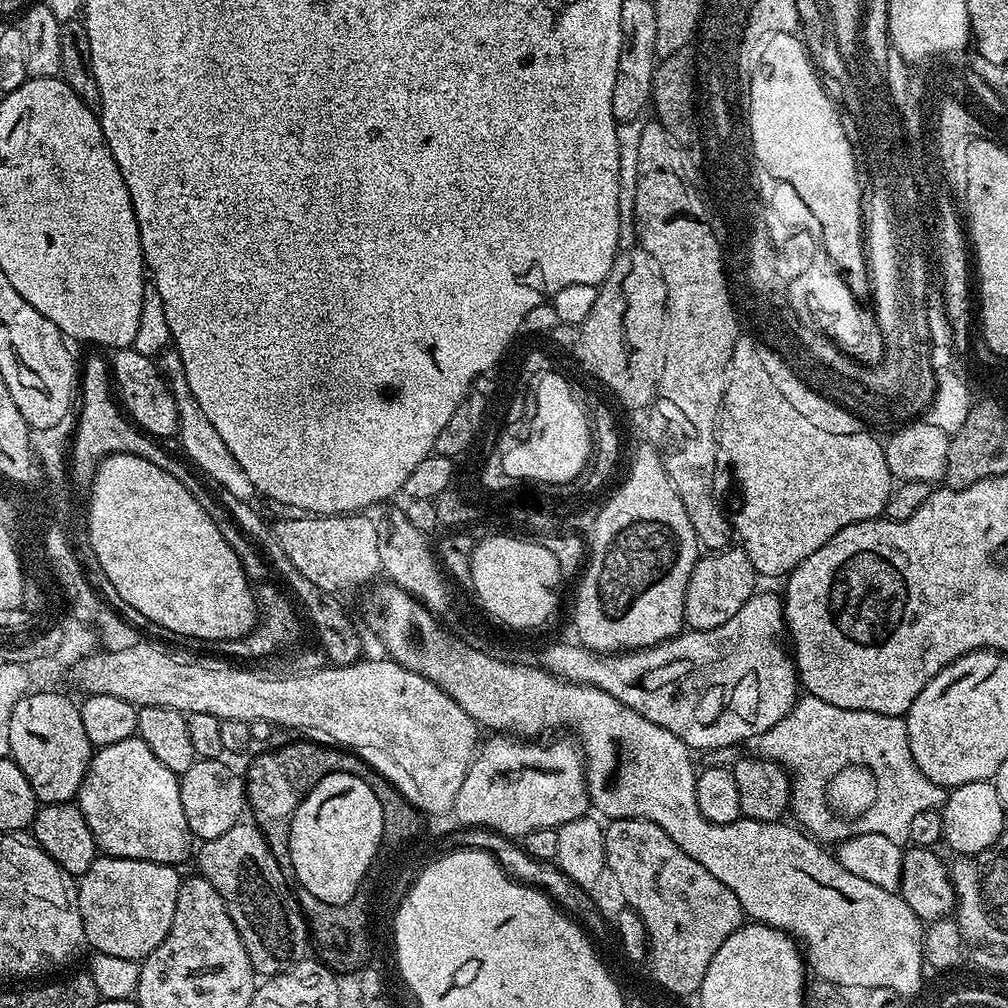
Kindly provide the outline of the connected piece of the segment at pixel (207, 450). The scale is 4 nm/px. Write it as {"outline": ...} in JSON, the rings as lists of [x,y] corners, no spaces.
{"outline":[[[169,346],[160,353],[158,367],[178,406],[176,436],[178,441],[180,440],[181,450],[185,452],[183,455],[186,457],[187,463],[201,477],[217,483],[220,489],[228,490],[236,498],[251,501],[257,495],[256,488],[250,482],[250,478],[246,478],[246,470],[242,470],[242,466],[238,466],[234,454],[230,454],[230,450],[226,450],[226,442],[222,442],[218,430],[214,430],[213,424],[210,423],[210,418],[206,418],[202,406],[198,406],[198,398],[194,398],[194,394],[190,394],[190,382],[186,382],[186,370],[182,366],[182,358],[177,354],[175,347]]]}

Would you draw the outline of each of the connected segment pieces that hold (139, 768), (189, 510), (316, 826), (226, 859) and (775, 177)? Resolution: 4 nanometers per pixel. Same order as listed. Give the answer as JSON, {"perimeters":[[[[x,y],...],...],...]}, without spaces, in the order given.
{"perimeters":[[[[137,735],[131,736],[129,740],[114,742],[114,746],[106,746],[93,755],[78,793],[78,807],[86,818],[86,826],[90,826],[90,834],[97,849],[103,855],[180,866],[187,858],[188,851],[189,856],[193,851],[194,837],[182,810],[177,773],[166,770],[166,766],[154,758],[150,746],[146,746],[146,742],[142,742]]],[[[123,452],[122,454],[105,456],[94,469],[91,489],[86,497],[86,506],[87,504],[88,544],[92,547],[92,552],[96,555],[96,560],[100,563],[100,568],[104,571],[109,586],[120,595],[120,600],[124,603],[124,606],[138,610],[139,614],[144,614],[150,622],[164,627],[176,638],[177,636],[189,636],[192,640],[209,640],[209,642],[239,640],[240,637],[247,636],[255,628],[258,605],[253,589],[250,587],[249,578],[244,572],[242,562],[230,544],[226,542],[226,539],[218,530],[218,526],[206,514],[202,505],[196,501],[194,494],[190,494],[190,490],[186,490],[186,486],[182,486],[182,482],[178,482],[178,478],[166,474],[166,470],[158,470],[158,466],[154,466],[154,462],[150,462],[146,458],[138,458],[134,454]]],[[[331,772],[318,786],[306,794],[304,801],[292,819],[290,830],[290,862],[294,862],[296,884],[310,890],[310,894],[327,904],[350,902],[363,883],[364,877],[379,850],[383,837],[382,806],[370,786],[362,778],[354,778],[352,772]]],[[[241,822],[230,826],[226,834],[203,841],[199,848],[195,853],[199,875],[204,876],[224,899],[257,977],[277,976],[305,959],[310,952],[310,933],[304,914],[255,823]]],[[[787,32],[769,36],[756,54],[758,62],[749,84],[748,103],[752,155],[773,181],[789,183],[796,189],[813,215],[815,227],[820,227],[820,240],[824,243],[825,254],[829,256],[827,259],[840,272],[848,269],[848,277],[843,280],[845,286],[852,284],[850,288],[856,288],[857,301],[867,301],[870,294],[865,292],[864,282],[870,277],[865,249],[865,217],[861,207],[860,174],[856,170],[846,130],[842,130],[840,116],[824,90],[809,49],[799,35]]]]}

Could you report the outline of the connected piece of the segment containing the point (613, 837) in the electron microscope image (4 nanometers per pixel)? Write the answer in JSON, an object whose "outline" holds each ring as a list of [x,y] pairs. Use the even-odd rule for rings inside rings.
{"outline":[[[613,820],[604,828],[604,840],[607,871],[610,873],[610,876],[612,872],[613,878],[616,879],[616,884],[620,887],[621,894],[624,895],[623,903],[639,914],[648,931],[646,964],[652,967],[653,978],[666,991],[673,992],[676,996],[688,996],[691,992],[692,995],[699,993],[702,986],[702,978],[710,966],[710,958],[714,958],[714,954],[718,954],[718,946],[722,946],[722,942],[726,942],[726,938],[730,938],[730,934],[734,934],[734,930],[740,927],[742,921],[745,919],[745,914],[740,909],[738,898],[734,898],[731,890],[726,886],[722,886],[722,882],[718,882],[718,878],[714,878],[714,874],[710,874],[710,870],[706,870],[706,866],[698,866],[698,862],[694,862],[694,858],[690,858],[690,854],[678,850],[678,846],[674,846],[672,839],[654,822],[650,822],[649,820]]]}

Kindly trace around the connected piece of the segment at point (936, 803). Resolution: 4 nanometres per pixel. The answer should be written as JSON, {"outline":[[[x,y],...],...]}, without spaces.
{"outline":[[[804,694],[797,699],[796,705],[788,711],[786,718],[782,718],[782,722],[770,726],[770,730],[766,730],[761,736],[756,737],[754,747],[757,748],[755,751],[763,759],[773,760],[775,764],[780,764],[787,770],[792,782],[791,815],[796,815],[795,823],[803,831],[811,834],[820,842],[829,842],[828,840],[839,842],[849,840],[851,836],[861,836],[861,834],[886,834],[886,838],[890,838],[890,842],[903,845],[908,840],[911,820],[922,810],[943,809],[944,803],[948,800],[949,789],[939,788],[937,784],[930,782],[930,778],[926,778],[926,774],[922,774],[922,770],[918,770],[918,766],[910,754],[910,742],[903,716],[870,714],[866,710],[842,710],[842,706],[830,706],[830,702],[822,702],[822,698]]]}

